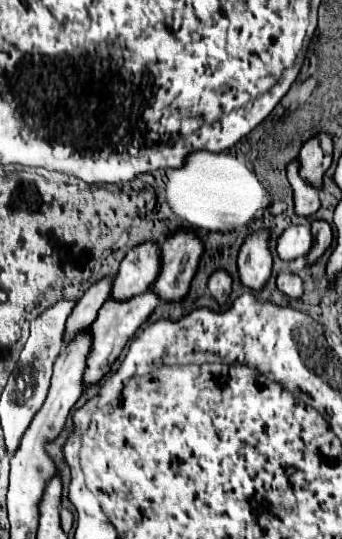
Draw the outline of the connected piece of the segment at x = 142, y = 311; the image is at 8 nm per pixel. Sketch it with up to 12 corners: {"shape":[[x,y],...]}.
{"shape":[[154,292],[104,302],[92,328],[84,390],[110,372],[158,306]]}

